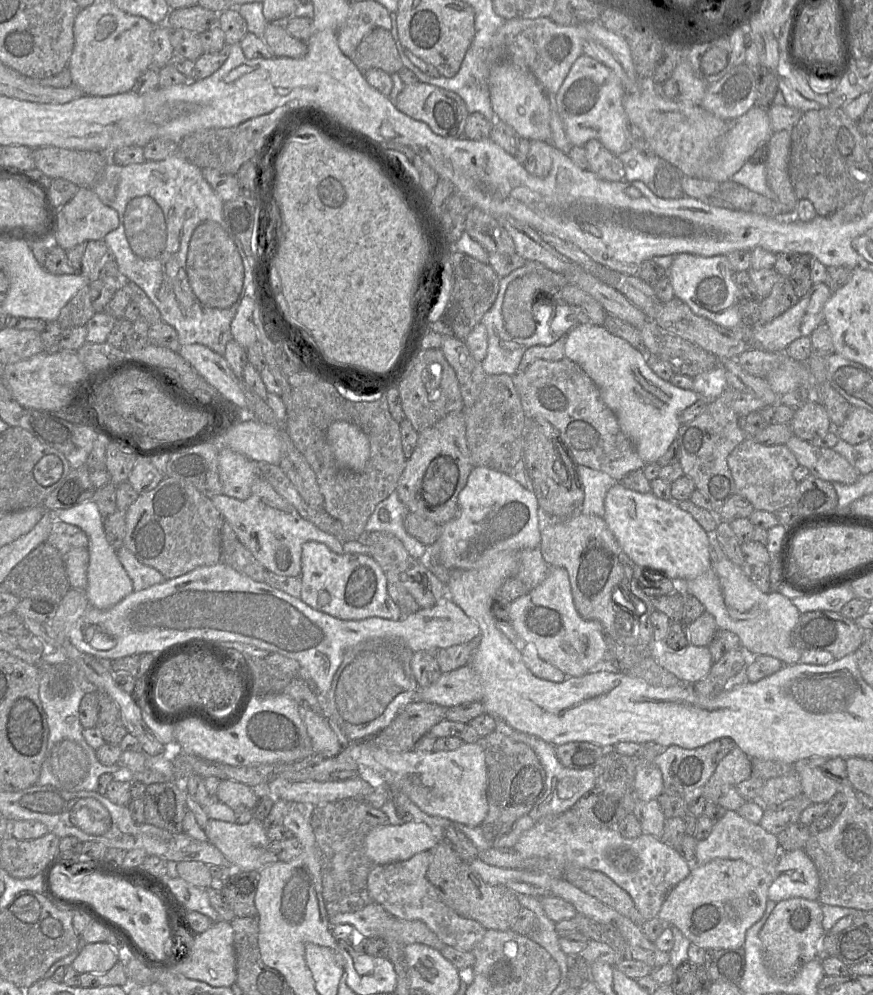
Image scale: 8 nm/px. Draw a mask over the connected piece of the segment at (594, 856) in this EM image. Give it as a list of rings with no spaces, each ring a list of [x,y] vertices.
[[[562,815],[535,822],[512,849],[523,857],[543,857],[564,866],[604,873],[630,895],[645,920],[658,916],[669,893],[692,870],[692,865],[675,849],[653,835],[642,833],[637,838],[625,838],[616,829],[568,824]]]

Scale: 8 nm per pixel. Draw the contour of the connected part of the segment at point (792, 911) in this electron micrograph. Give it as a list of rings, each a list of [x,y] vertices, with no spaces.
[[[797,897],[776,904],[759,933],[764,964],[776,979],[793,979],[806,963],[819,957],[819,945],[826,934],[822,922],[822,905],[818,900]]]

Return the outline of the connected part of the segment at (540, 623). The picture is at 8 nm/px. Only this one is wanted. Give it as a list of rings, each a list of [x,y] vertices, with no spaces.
[[[549,567],[545,579],[509,604],[509,622],[518,638],[532,644],[538,656],[568,677],[582,676],[603,665],[606,635],[597,620],[583,619],[575,608],[566,569]]]

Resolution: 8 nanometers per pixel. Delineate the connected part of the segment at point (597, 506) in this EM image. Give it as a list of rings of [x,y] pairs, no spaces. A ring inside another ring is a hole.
[[[581,464],[576,466],[576,470],[584,491],[580,512],[603,517],[606,493],[617,481],[604,472]]]

